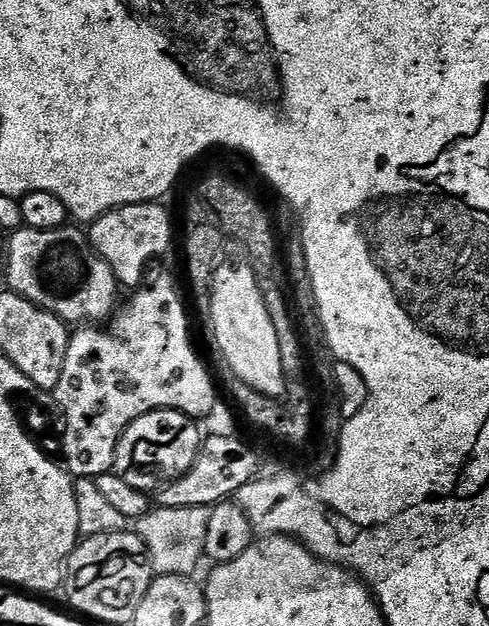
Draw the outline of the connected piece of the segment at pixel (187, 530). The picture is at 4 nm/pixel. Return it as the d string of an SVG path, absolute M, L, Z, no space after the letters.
M153 507L135 521L134 531L142 538L156 576L187 576L199 566L204 556L204 543L208 529L207 508Z

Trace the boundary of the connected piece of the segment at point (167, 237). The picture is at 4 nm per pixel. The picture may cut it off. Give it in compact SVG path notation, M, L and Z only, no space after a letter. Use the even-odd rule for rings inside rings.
M160 202L127 204L102 214L87 225L87 243L112 268L116 283L125 289L141 287L146 280L144 271L148 263L166 255L172 248L172 216L162 205Z

